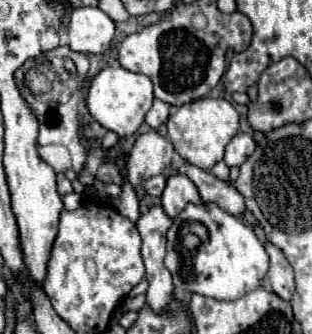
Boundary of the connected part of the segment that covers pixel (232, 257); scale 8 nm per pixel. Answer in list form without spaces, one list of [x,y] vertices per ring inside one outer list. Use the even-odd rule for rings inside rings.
[[[189,203],[177,219],[173,219],[173,227],[167,233],[167,257],[165,257],[165,267],[173,275],[173,283],[177,289],[187,289],[191,293],[201,293],[205,297],[213,297],[219,301],[233,301],[249,291],[265,285],[265,275],[269,267],[269,257],[265,253],[265,247],[261,241],[255,237],[253,229],[245,225],[239,217],[229,215],[225,209],[217,207],[215,203],[201,203],[193,205]],[[183,221],[199,221],[207,227],[209,239],[201,243],[193,253],[191,253],[191,271],[183,269],[183,257],[177,251],[179,247],[179,227]]]

